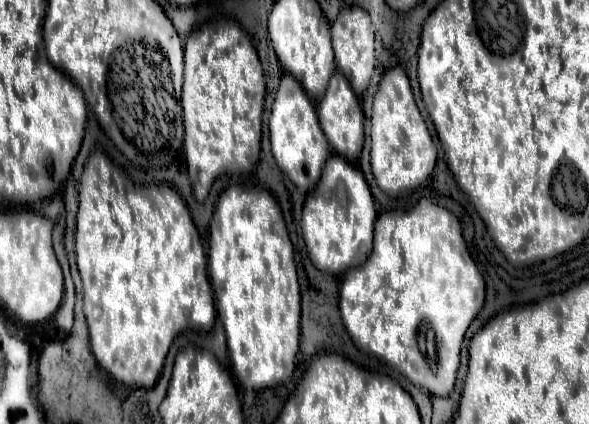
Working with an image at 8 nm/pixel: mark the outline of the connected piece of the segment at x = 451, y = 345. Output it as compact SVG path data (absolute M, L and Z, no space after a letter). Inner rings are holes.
M421 200L415 204L415 208L409 208L395 218L383 220L379 214L375 222L373 252L365 264L361 264L359 268L351 268L345 274L339 296L341 296L339 310L343 324L359 350L383 358L391 368L407 376L413 384L425 388L429 394L447 396L453 390L459 370L459 352L463 336L469 324L481 312L485 302L483 276L477 270L477 264L473 262L467 250L461 224L453 212L449 212L439 204ZM425 322L429 322L431 330L435 332L437 356L439 356L437 370L431 370L425 364L425 358L421 358L421 350L417 344L419 326Z

